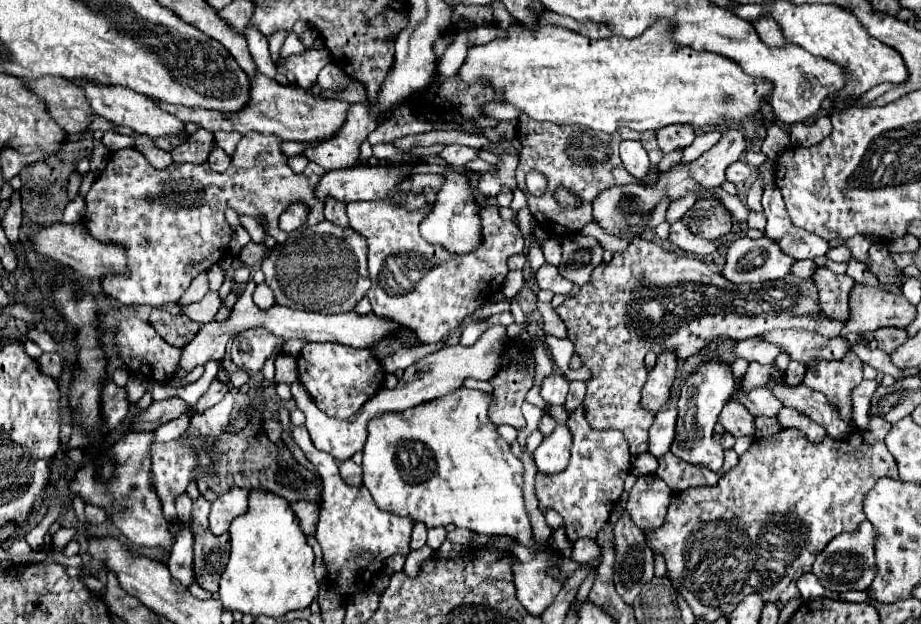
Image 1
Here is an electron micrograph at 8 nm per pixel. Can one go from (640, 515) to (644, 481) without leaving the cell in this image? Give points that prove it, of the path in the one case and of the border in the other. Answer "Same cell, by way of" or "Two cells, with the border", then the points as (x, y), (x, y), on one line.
Same cell, by way of (633, 504)

